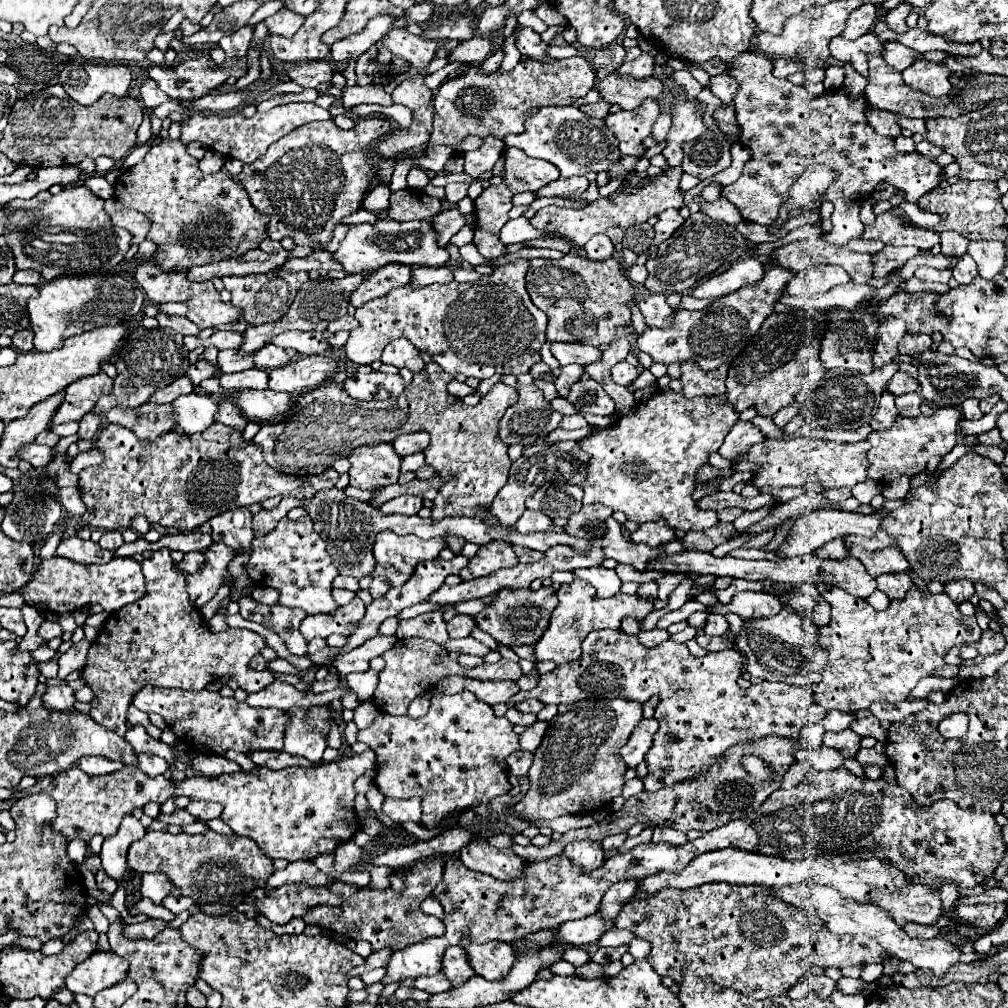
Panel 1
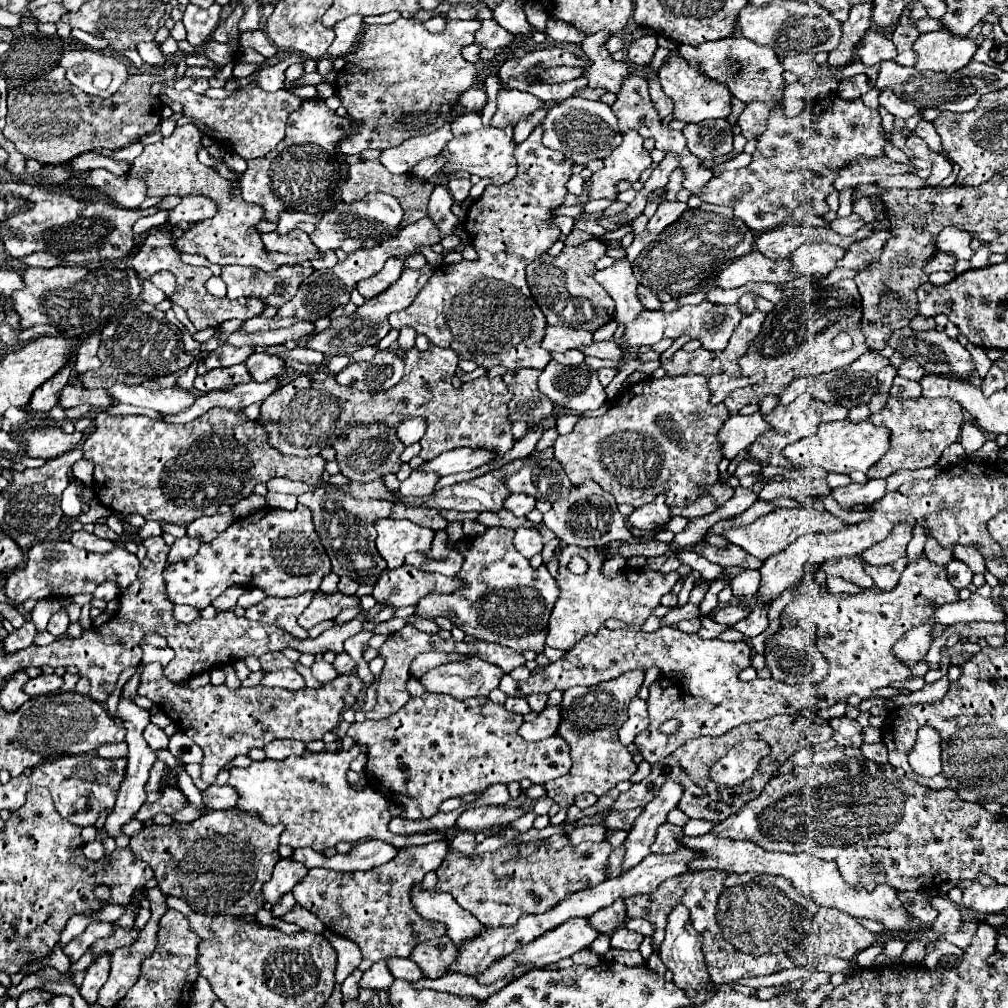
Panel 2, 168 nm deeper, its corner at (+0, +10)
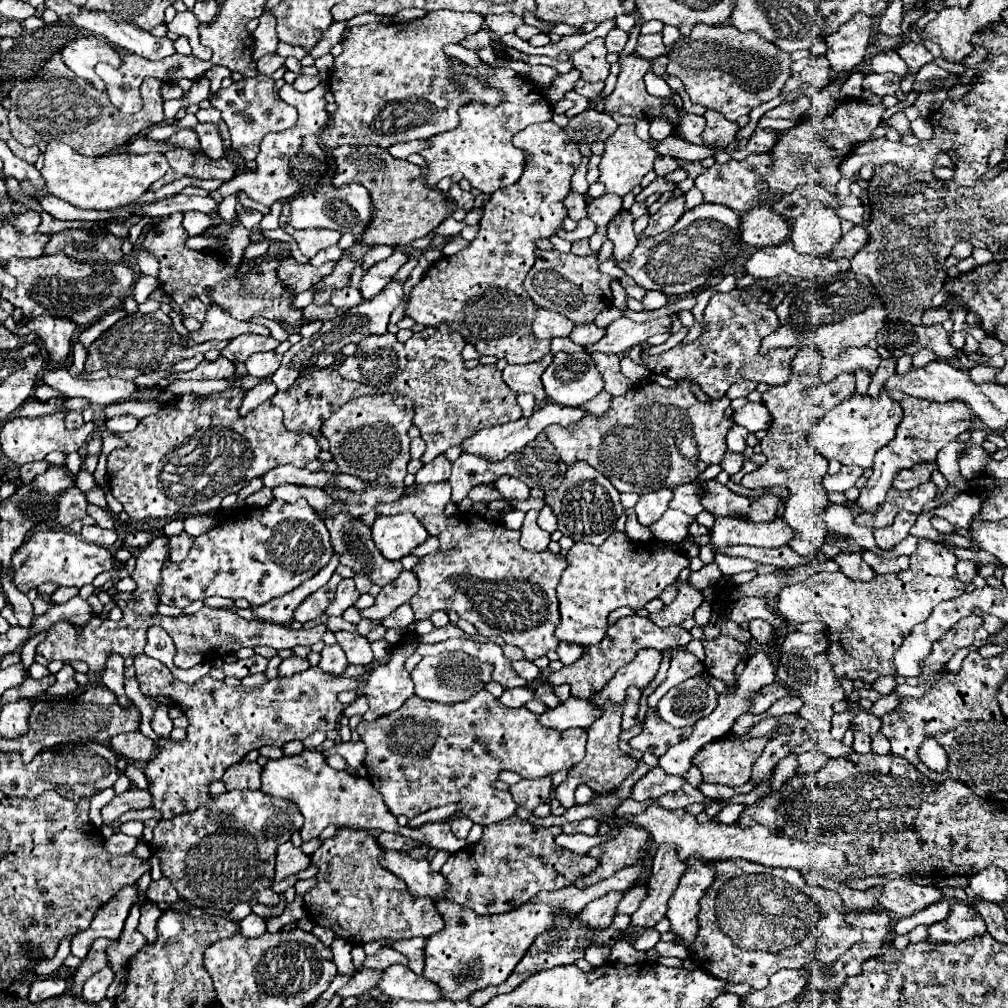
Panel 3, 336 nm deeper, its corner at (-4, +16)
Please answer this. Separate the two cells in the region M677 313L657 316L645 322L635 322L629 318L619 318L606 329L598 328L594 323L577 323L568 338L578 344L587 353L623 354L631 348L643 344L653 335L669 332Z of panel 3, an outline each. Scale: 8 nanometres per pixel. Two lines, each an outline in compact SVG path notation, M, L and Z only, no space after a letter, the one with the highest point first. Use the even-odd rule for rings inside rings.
M677 313L657 316L645 322L635 322L627 317L619 318L605 329L605 336L597 344L586 347L586 352L616 355L627 353L631 348L646 342L650 336L669 332L673 327L674 319L679 319Z
M577 323L576 328L573 329L568 338L574 344L586 349L586 347L592 347L592 344L597 344L605 336L605 333L605 329L598 328L594 323Z

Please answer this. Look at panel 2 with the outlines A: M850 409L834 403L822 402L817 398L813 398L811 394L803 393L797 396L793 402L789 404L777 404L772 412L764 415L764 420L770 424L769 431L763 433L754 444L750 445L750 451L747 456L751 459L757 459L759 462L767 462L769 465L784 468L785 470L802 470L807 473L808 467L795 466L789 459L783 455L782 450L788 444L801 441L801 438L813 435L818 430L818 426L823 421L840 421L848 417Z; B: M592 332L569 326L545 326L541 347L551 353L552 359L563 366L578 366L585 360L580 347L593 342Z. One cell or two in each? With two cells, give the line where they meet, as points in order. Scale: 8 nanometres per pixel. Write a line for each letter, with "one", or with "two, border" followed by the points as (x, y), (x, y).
A: one
B: two, border (579, 349), (573, 348), (551, 353)

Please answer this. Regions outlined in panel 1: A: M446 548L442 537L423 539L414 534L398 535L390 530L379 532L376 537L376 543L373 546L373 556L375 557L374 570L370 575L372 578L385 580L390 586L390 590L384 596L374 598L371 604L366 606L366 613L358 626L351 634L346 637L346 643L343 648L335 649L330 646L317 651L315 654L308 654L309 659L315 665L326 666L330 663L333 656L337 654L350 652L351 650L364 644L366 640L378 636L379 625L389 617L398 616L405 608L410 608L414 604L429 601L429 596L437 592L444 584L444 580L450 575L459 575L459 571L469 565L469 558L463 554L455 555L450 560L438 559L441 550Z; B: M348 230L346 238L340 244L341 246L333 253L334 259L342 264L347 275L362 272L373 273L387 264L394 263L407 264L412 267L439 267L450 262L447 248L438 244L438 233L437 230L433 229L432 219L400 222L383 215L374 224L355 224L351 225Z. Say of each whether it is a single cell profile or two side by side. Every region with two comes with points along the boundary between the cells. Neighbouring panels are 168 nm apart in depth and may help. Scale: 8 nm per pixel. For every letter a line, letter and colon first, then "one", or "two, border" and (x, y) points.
A: two, border (437, 559), (422, 561), (406, 581), (400, 585), (390, 587)
B: one

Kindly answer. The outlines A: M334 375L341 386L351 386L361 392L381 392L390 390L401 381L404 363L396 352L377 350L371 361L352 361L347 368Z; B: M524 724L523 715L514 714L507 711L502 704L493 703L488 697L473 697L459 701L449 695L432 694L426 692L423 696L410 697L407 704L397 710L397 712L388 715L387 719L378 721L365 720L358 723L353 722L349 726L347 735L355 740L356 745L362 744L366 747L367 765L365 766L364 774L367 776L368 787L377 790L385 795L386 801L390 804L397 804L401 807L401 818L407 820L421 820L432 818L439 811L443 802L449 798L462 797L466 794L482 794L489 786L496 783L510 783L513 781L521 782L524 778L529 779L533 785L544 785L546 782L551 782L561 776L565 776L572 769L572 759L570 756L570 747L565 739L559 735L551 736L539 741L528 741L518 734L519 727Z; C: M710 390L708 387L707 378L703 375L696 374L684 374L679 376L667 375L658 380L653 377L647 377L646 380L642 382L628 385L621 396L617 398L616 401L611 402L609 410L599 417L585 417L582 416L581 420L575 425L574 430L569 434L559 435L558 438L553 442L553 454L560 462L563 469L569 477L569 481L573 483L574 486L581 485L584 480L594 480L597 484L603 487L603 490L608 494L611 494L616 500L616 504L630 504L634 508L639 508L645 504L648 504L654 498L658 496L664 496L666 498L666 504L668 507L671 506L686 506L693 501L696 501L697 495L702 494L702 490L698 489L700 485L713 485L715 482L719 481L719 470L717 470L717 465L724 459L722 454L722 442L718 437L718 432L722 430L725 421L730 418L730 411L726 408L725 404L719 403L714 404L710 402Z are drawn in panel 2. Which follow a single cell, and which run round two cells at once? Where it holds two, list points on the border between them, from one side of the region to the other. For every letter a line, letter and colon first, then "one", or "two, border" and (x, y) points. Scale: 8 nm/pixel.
A: one
B: one
C: one

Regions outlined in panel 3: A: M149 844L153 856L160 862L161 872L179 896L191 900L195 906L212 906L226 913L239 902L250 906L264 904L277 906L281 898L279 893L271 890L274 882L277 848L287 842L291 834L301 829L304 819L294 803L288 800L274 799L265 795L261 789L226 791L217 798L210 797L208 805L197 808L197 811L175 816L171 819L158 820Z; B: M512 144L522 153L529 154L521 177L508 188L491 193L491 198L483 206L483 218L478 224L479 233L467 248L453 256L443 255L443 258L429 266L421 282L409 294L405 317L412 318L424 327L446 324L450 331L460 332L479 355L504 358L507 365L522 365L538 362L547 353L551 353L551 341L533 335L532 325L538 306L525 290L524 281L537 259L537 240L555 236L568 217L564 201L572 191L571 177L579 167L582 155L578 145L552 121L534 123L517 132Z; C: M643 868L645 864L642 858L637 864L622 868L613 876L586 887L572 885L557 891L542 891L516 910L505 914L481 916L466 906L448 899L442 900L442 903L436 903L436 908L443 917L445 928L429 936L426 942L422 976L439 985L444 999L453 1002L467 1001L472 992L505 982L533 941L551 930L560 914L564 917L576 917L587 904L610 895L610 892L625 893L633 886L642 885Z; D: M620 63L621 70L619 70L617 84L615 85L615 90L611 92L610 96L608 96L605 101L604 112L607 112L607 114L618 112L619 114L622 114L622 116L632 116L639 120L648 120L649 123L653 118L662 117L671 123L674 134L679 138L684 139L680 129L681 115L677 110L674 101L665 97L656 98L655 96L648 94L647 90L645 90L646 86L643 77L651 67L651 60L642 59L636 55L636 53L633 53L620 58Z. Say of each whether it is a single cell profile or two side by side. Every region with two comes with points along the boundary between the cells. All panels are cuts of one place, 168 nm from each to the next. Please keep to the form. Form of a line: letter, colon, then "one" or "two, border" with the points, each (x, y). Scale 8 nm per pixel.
A: one
B: one
C: one
D: one

